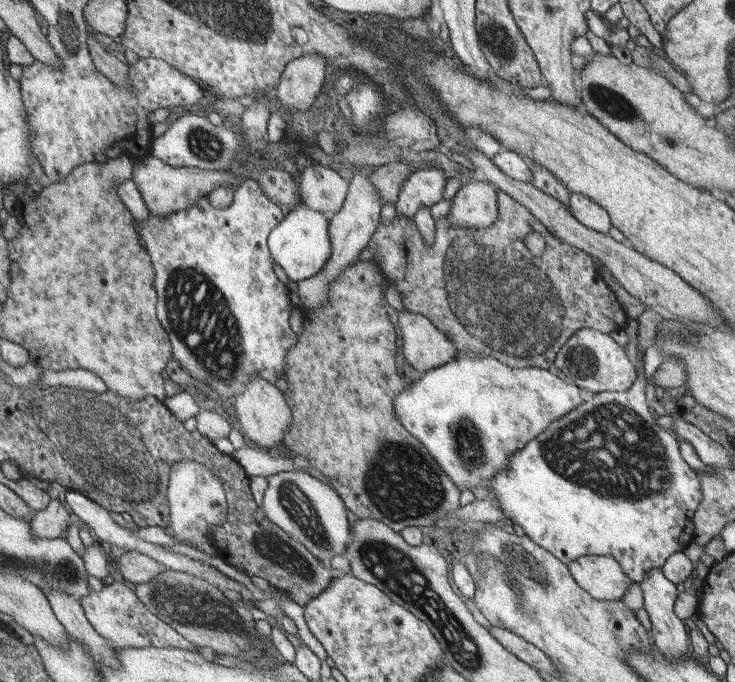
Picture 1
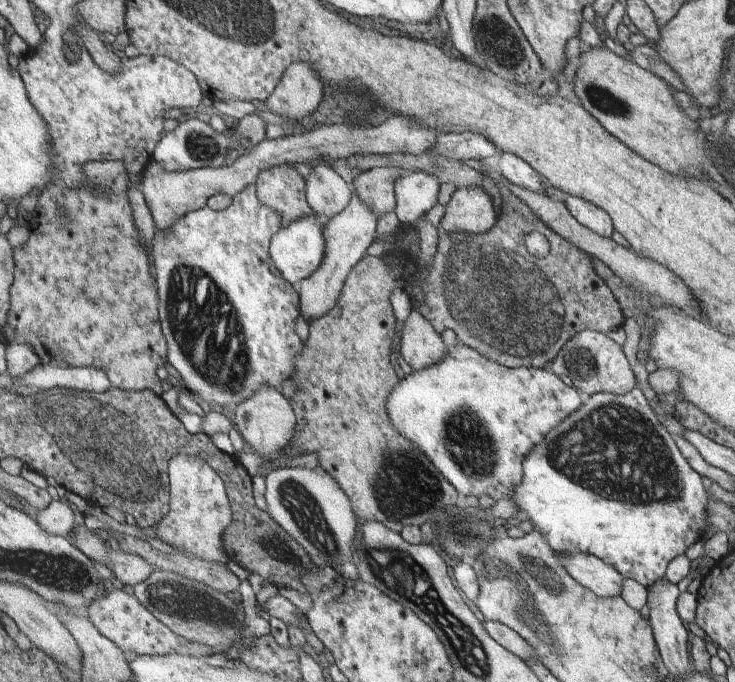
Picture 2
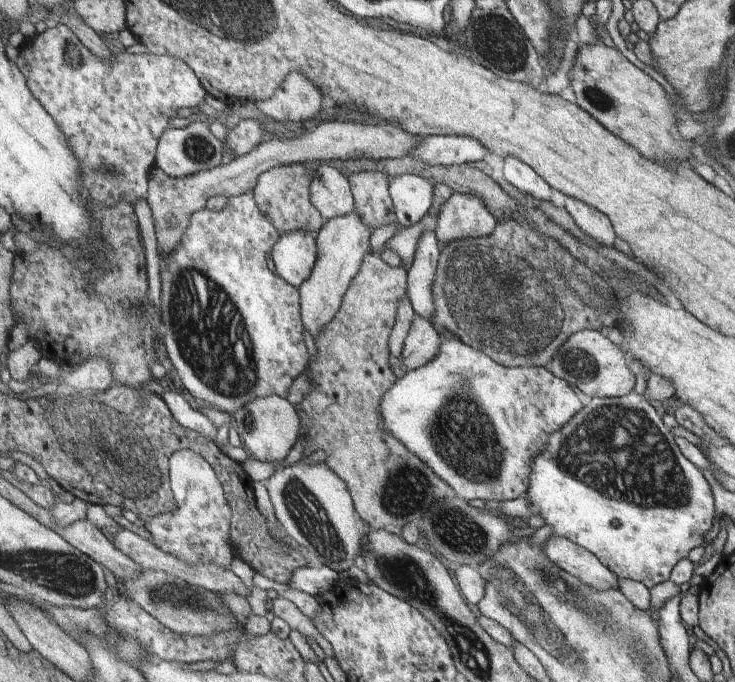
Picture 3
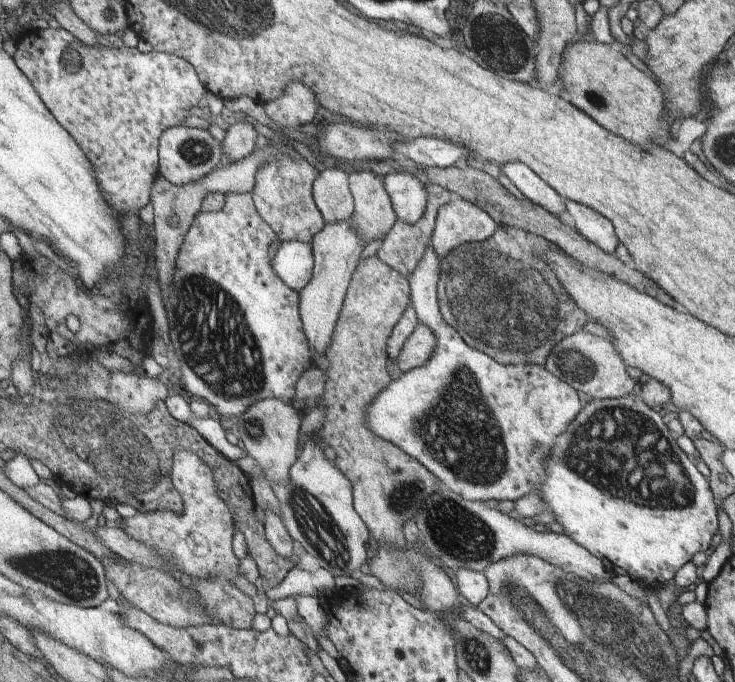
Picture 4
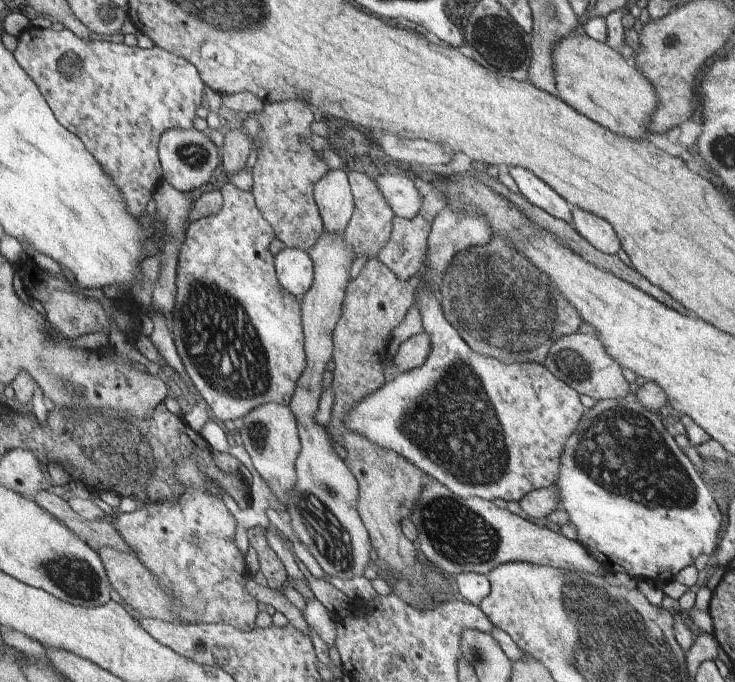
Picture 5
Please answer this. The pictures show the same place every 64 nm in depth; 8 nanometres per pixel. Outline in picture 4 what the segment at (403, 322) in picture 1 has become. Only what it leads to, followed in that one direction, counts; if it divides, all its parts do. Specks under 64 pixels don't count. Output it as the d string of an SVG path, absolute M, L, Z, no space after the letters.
M419 323L415 332L404 343L403 350L397 356L398 368L402 373L422 366L431 358L435 350L436 337L424 323Z

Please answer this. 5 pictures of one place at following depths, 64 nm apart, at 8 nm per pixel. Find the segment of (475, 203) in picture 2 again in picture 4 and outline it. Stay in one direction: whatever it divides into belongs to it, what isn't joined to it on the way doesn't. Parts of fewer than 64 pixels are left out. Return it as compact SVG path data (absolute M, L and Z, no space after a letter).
M452 194L449 203L440 207L437 212L430 244L436 251L437 257L442 260L456 247L468 243L487 241L499 227L497 222L487 212L484 212L484 209L480 208L479 205Z

